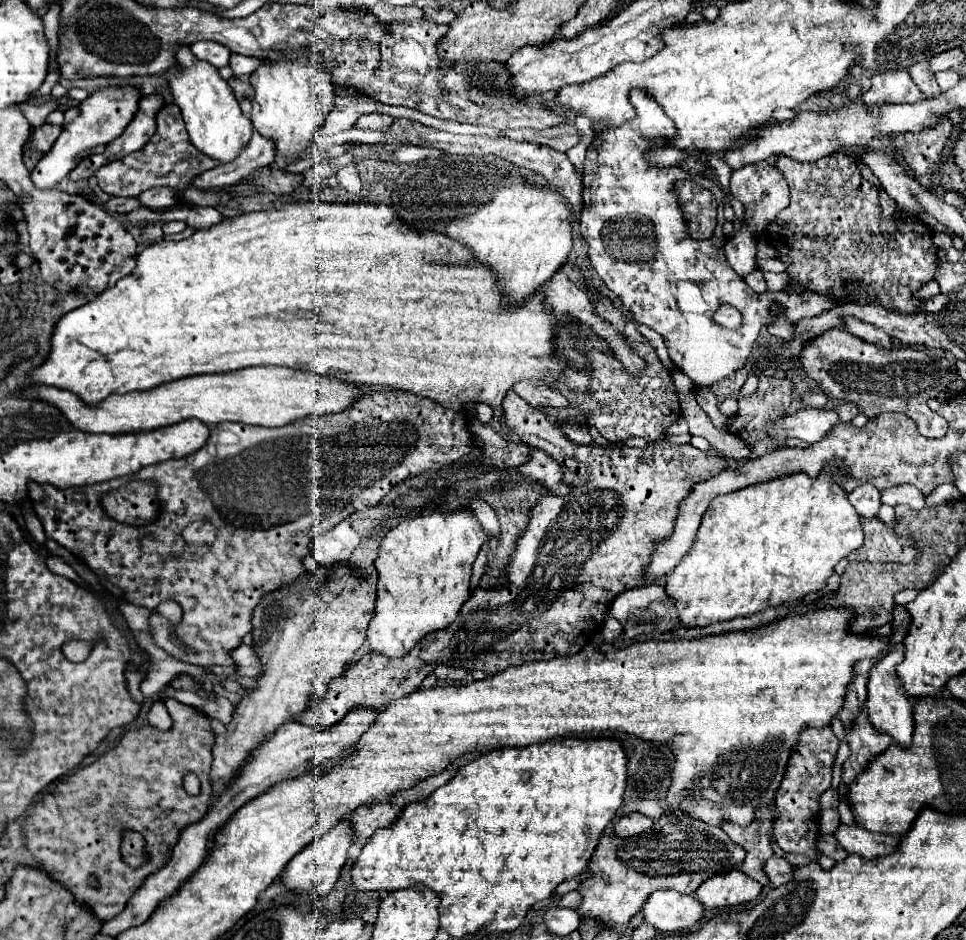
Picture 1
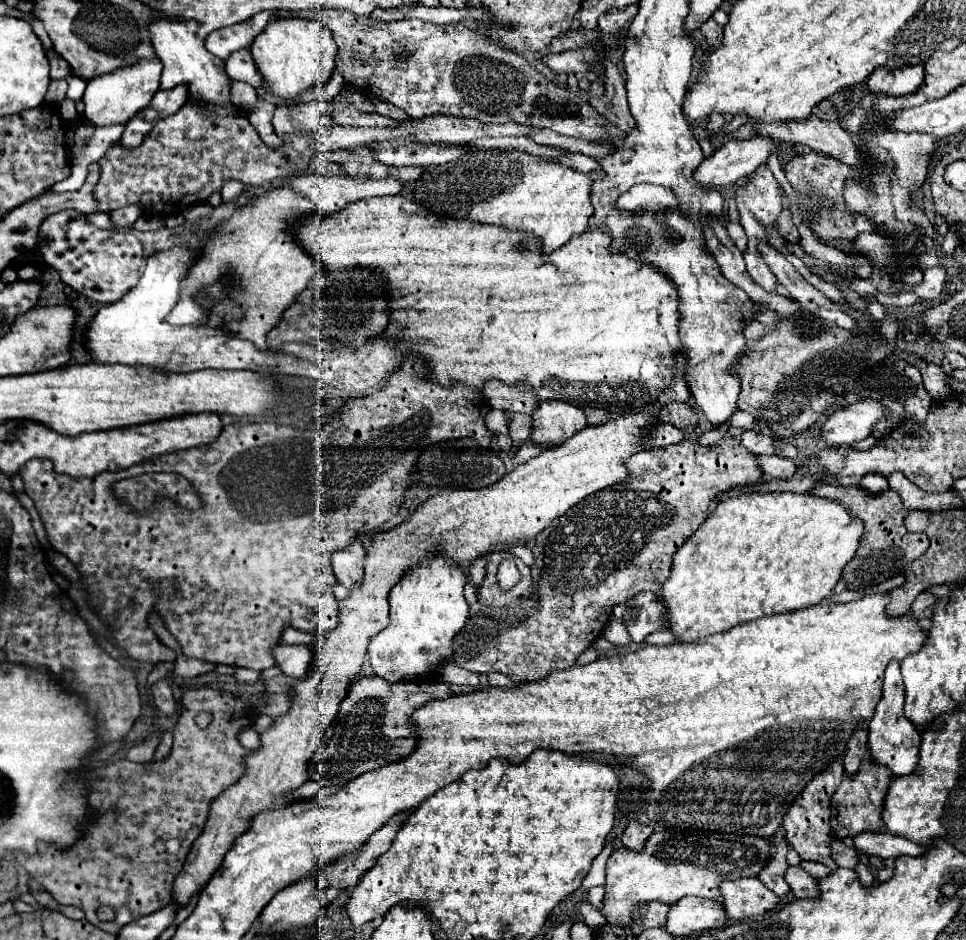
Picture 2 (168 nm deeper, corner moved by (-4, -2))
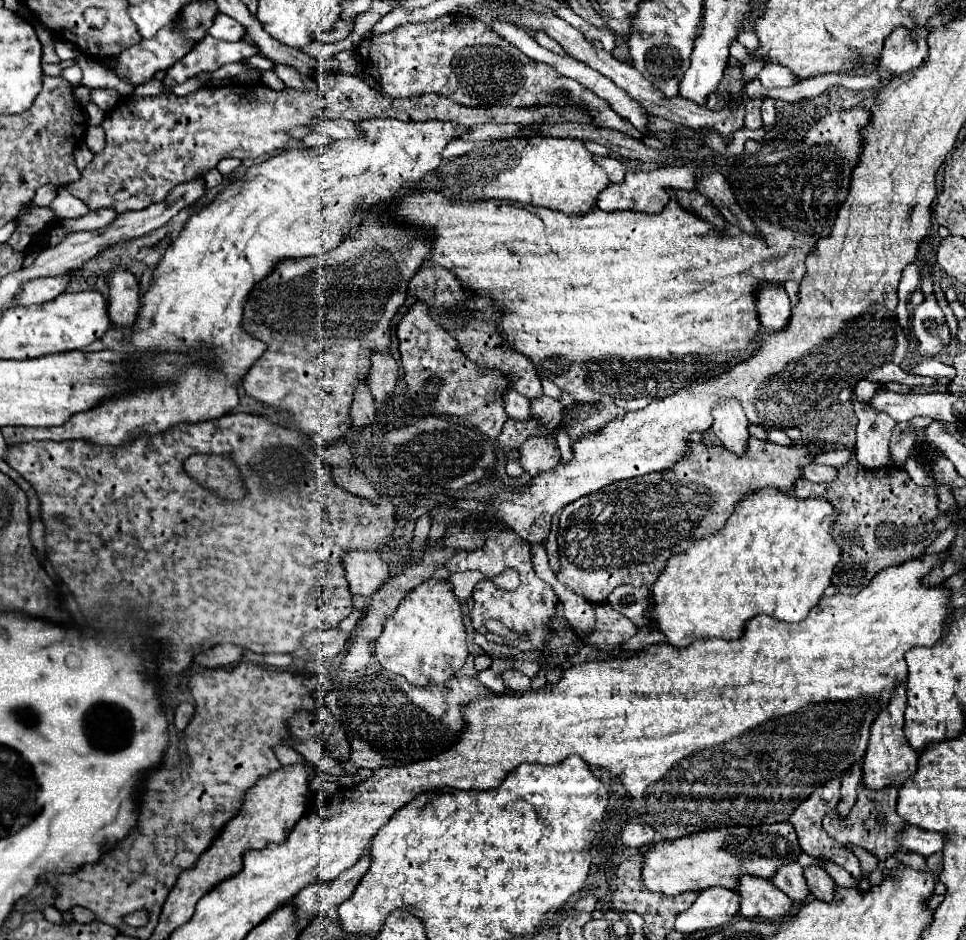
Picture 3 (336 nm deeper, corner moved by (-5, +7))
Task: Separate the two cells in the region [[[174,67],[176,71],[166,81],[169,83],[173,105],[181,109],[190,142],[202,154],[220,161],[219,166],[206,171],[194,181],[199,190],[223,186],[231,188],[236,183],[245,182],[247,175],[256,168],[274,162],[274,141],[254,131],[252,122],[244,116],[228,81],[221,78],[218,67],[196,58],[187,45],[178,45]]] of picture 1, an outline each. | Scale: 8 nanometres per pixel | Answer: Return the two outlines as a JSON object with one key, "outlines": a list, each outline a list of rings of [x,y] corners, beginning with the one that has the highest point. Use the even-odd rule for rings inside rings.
{"outlines":[[[[178,45],[174,67],[176,71],[166,81],[173,105],[181,109],[190,142],[202,154],[216,158],[220,163],[234,161],[246,149],[255,131],[250,119],[244,116],[228,81],[221,78],[218,67],[196,58],[187,45]]],[[[256,132],[246,144],[246,149],[229,163],[219,163],[219,166],[206,171],[194,181],[194,185],[201,191],[211,187],[227,186],[231,188],[236,183],[243,183],[247,175],[260,166],[268,166],[274,162],[276,145],[268,137]]]]}

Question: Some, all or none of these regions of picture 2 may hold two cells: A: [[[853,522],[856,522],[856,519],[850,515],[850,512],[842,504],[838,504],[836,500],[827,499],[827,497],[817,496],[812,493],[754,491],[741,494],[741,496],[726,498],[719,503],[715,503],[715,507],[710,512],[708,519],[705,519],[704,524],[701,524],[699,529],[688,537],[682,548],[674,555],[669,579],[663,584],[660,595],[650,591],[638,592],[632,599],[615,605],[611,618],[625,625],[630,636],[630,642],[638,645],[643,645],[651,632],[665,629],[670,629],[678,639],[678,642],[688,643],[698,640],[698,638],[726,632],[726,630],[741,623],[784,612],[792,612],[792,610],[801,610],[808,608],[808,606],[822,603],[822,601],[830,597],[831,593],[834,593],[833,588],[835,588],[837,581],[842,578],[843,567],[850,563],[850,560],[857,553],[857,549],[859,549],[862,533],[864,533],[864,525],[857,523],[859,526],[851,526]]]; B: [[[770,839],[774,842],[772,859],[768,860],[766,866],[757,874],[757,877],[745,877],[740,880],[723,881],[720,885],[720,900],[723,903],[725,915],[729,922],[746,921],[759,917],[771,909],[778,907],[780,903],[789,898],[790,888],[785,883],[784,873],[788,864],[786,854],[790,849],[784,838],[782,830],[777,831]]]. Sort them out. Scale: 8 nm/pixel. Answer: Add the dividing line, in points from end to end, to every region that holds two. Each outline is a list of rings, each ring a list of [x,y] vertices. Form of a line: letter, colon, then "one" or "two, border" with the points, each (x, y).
A: two, border (660, 595), (667, 610), (670, 628)
B: two, border (757, 877), (766, 887), (783, 900)

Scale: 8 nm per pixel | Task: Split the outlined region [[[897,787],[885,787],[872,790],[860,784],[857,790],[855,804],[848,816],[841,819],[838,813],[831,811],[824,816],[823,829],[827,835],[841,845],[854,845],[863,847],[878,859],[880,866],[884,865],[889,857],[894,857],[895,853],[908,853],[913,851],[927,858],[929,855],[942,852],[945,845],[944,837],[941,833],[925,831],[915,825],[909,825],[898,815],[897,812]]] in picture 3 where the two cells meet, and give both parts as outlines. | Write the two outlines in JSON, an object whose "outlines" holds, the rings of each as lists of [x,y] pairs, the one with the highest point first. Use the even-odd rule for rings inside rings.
{"outlines":[[[[860,784],[855,804],[849,815],[841,819],[838,818],[836,810],[827,813],[824,816],[823,829],[831,839],[835,839],[835,842],[841,845],[863,847],[878,859],[880,866],[883,866],[884,861],[889,857],[894,857],[895,853],[908,853],[909,851],[898,842],[898,836],[907,827],[907,822],[897,812],[898,790],[899,788],[893,786],[872,790]]],[[[907,824],[906,829],[898,836],[898,842],[914,853],[919,853],[927,858],[929,855],[942,852],[945,845],[944,837],[941,833],[925,831],[915,825]]]]}

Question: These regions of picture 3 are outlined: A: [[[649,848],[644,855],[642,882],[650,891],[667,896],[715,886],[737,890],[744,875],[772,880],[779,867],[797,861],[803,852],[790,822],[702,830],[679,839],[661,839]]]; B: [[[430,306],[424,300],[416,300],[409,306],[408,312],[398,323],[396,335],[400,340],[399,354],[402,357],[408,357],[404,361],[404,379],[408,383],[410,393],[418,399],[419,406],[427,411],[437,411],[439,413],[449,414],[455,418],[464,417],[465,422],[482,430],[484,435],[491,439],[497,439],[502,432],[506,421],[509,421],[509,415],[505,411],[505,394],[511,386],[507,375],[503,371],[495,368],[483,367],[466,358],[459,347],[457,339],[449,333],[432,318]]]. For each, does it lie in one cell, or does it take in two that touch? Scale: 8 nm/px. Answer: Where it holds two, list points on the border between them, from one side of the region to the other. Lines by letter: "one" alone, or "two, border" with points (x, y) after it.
A: one
B: one

